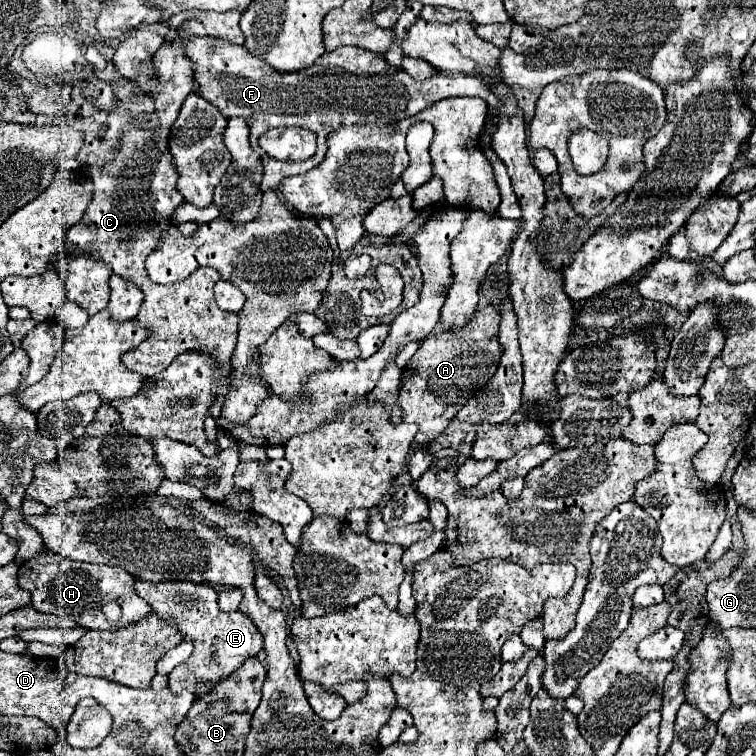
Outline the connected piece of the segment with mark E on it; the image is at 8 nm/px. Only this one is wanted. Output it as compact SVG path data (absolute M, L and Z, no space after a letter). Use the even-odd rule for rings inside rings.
M135 581L135 591L141 599L149 603L153 613L157 613L159 619L173 623L183 639L189 639L193 643L193 653L191 657L175 667L169 673L169 689L173 693L189 691L197 695L197 687L201 683L209 681L221 681L229 677L235 669L239 669L247 659L255 657L261 647L263 647L263 637L259 629L245 617L241 611L233 613L223 613L213 599L211 591L197 593L197 583L193 581L159 581L159 583L149 583L149 581ZM201 595L201 599L199 599ZM211 647L215 647L215 655L211 655Z

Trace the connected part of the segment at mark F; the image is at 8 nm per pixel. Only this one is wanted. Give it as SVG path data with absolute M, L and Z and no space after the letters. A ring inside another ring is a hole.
M191 37L187 41L187 53L195 65L199 95L213 103L225 119L243 117L251 129L251 147L257 145L257 137L261 133L273 127L303 127L319 135L317 153L305 163L281 163L267 157L267 161L263 161L263 191L275 191L283 177L303 175L317 167L327 153L327 135L337 131L341 125L397 123L441 99L461 95L485 99L489 103L489 111L493 113L499 107L497 95L493 95L493 91L481 83L479 77L449 77L447 73L437 73L425 81L415 81L405 71L389 67L381 55L359 47L339 47L331 53L323 53L323 57L311 67L293 73L281 73L267 61L253 57L245 47L217 37Z

